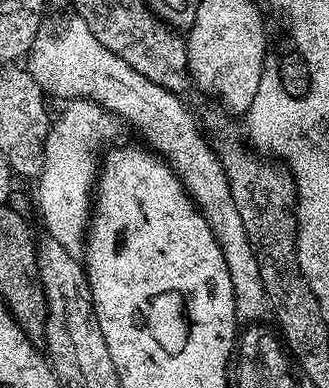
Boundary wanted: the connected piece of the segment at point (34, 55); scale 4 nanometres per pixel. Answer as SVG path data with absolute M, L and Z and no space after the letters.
M71 19L66 21L60 29L49 28L49 26L40 29L37 37L34 38L32 51L26 57L28 72L49 97L61 96L61 101L64 102L81 98L95 100L96 103L103 105L123 121L129 120L144 135L145 142L143 141L143 143L172 165L173 172L183 180L184 189L192 197L196 207L203 212L206 222L222 250L222 258L226 258L226 266L230 270L230 286L234 286L237 317L241 321L259 321L259 316L263 314L264 308L266 312L266 297L262 274L258 270L258 258L250 246L250 238L246 234L242 214L238 214L238 206L234 206L234 194L230 194L228 175L225 174L224 167L220 164L220 157L216 155L213 145L209 141L208 144L204 141L205 133L202 128L202 133L200 133L200 128L196 125L191 110L180 101L183 99L177 93L166 90L158 80L153 80L151 76L140 72L136 66L128 66L123 55L110 54L110 50L106 50L106 46L102 42L98 42L98 38L94 38L94 34L90 34L84 20Z

